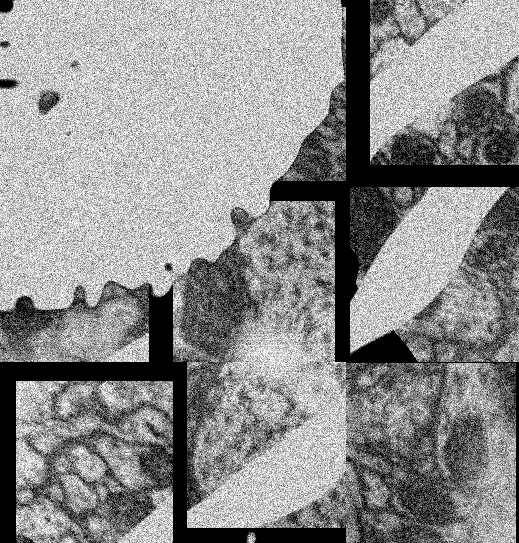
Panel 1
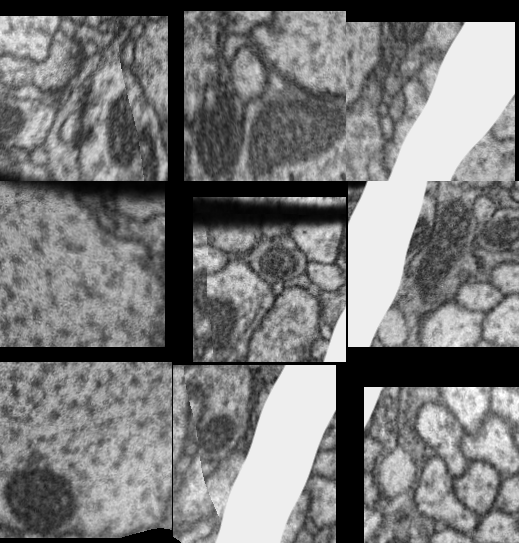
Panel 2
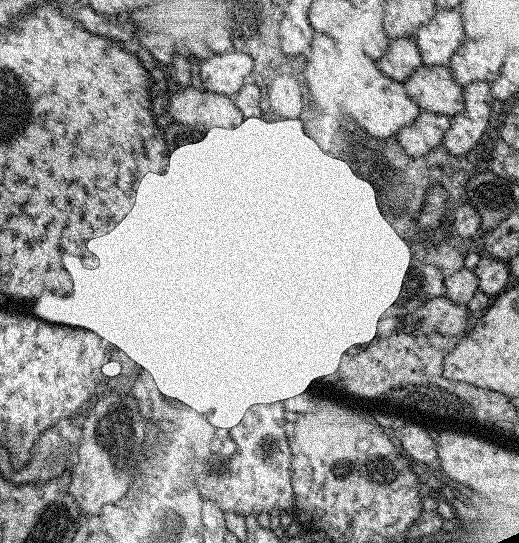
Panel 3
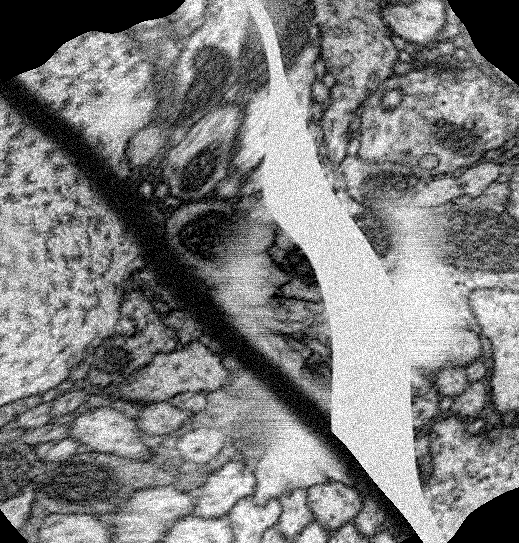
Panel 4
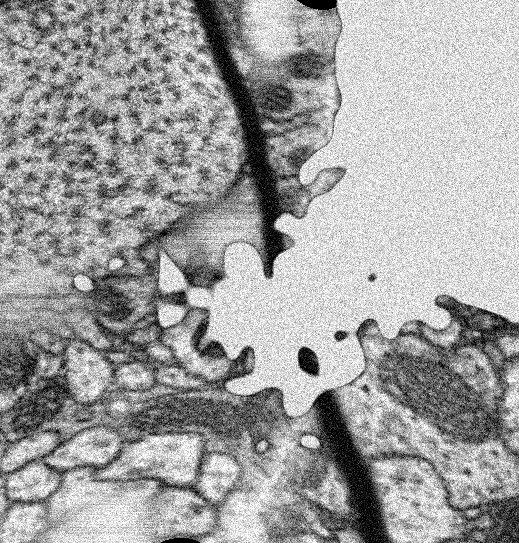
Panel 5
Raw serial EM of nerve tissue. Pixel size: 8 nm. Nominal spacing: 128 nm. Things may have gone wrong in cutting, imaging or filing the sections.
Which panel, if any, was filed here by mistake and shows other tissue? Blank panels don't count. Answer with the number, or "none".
none

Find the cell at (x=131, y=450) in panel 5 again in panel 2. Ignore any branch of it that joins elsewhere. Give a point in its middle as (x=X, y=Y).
(x=449, y=333)

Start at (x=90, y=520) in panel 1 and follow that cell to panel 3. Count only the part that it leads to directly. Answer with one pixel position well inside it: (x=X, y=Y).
(x=466, y=223)

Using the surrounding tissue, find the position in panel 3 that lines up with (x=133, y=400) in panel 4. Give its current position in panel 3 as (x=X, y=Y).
(x=230, y=110)

